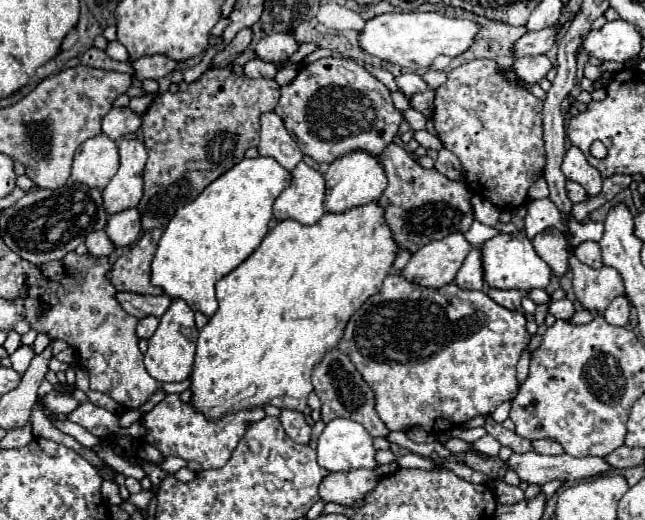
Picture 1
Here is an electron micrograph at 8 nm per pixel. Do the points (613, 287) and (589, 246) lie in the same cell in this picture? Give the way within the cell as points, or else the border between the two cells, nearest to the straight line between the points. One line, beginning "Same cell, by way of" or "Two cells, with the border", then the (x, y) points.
Two cells, with the border (573, 253), (578, 261), (588, 265), (588, 267), (599, 269), (603, 266)

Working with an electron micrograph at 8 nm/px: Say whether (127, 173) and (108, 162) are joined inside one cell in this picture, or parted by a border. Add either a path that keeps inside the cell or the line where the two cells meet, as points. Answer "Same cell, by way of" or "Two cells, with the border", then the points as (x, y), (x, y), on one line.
Two cells, with the border (103, 190), (106, 188), (106, 185), (108, 185), (108, 183), (112, 180), (112, 177), (114, 177), (114, 175), (118, 172), (120, 166), (117, 142)

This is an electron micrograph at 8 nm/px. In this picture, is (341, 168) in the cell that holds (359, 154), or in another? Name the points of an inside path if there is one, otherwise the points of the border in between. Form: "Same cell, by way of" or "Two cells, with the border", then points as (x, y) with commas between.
Same cell, by way of (351, 164)

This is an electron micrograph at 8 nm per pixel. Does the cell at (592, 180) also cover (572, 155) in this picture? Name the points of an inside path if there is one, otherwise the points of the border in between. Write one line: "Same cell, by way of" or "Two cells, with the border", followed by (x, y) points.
Same cell, by way of (584, 166)

